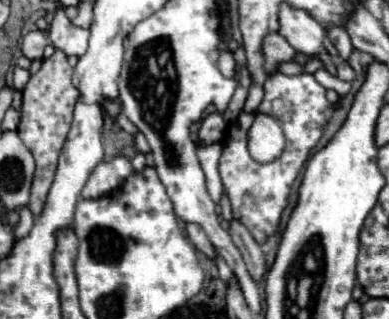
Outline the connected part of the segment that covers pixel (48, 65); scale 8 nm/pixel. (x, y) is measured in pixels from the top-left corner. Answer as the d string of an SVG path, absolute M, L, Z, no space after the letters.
M55 52L49 60L43 60L41 70L31 76L31 80L27 82L23 90L21 122L19 122L17 132L37 162L37 170L35 170L33 186L31 186L31 200L29 200L29 208L35 216L39 216L39 212L43 210L43 204L51 188L55 168L57 168L57 158L65 142L65 134L71 128L73 106L79 96L79 92L75 92L71 84L71 76L73 76L73 68L69 66L67 56L63 52Z

